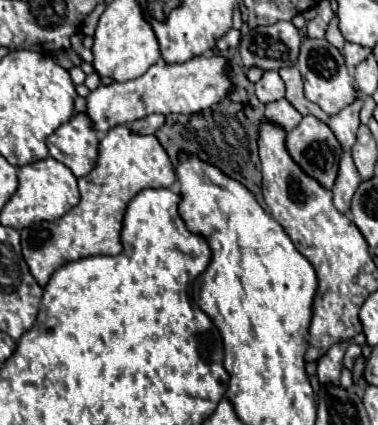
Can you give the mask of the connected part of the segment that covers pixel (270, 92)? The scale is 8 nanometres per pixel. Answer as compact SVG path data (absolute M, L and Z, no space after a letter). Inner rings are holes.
M266 71L264 77L256 83L256 97L262 103L272 103L284 97L284 81L276 71Z

